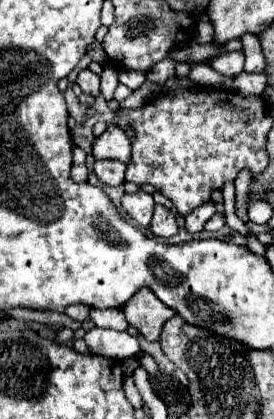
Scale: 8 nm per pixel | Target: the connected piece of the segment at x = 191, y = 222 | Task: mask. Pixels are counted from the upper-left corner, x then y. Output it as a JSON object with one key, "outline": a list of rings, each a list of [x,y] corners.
{"outline":[[[206,202],[204,206],[200,206],[200,210],[194,210],[192,214],[186,216],[186,230],[190,234],[198,234],[204,230],[204,224],[214,216],[216,208],[214,208],[214,202]]]}

